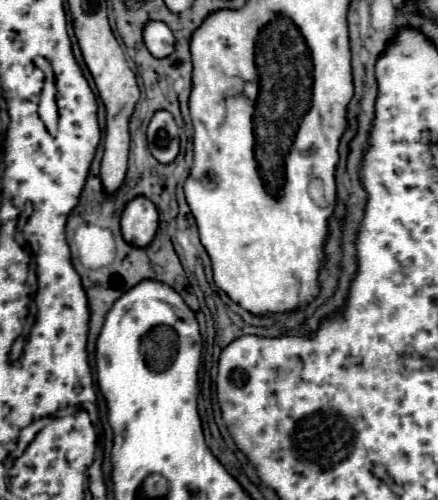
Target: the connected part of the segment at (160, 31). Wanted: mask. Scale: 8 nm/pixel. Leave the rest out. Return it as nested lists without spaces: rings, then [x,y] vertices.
[[[148,22],[144,28],[144,42],[154,58],[166,58],[174,52],[174,34],[164,22]]]

